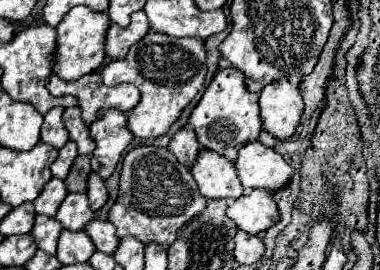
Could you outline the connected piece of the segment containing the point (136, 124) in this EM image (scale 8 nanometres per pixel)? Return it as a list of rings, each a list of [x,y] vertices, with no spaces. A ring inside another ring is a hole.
[[[149,31],[139,43],[135,43],[127,57],[109,61],[101,67],[101,77],[105,85],[119,85],[119,83],[133,83],[139,93],[141,101],[135,109],[127,113],[127,127],[135,137],[159,137],[163,135],[169,125],[179,117],[185,105],[197,95],[203,87],[203,79],[207,73],[205,65],[205,45],[201,39],[183,37],[175,39],[163,33]]]

